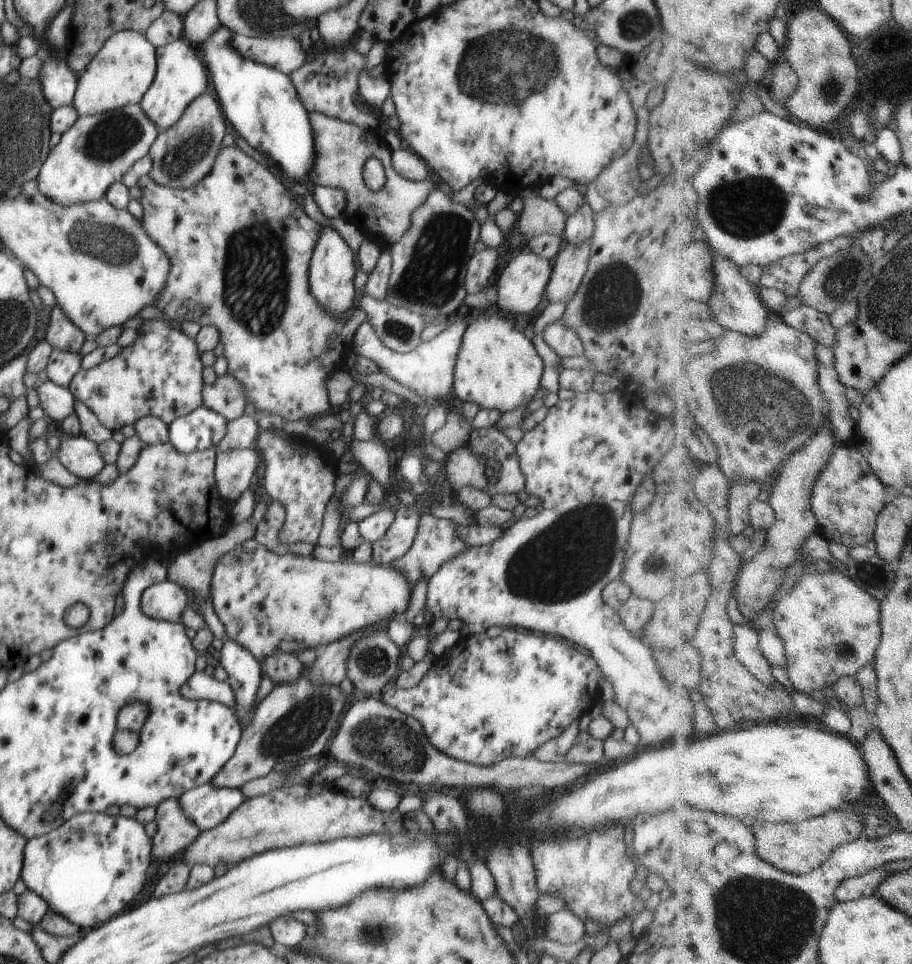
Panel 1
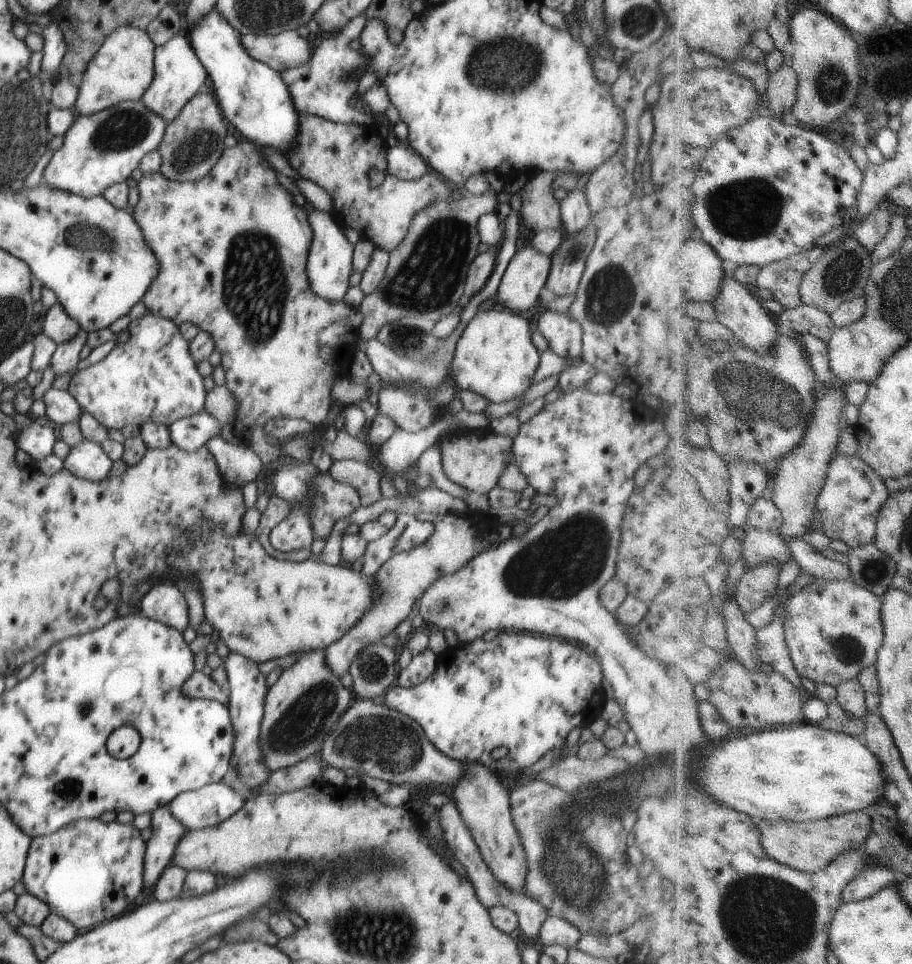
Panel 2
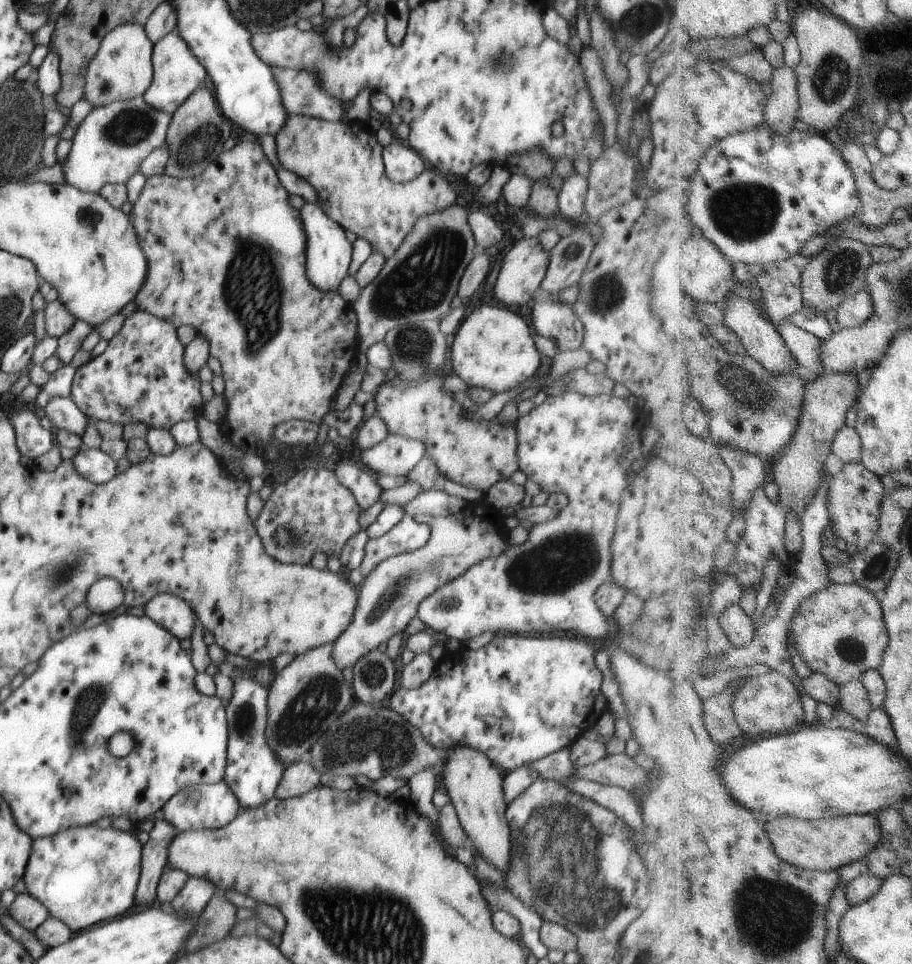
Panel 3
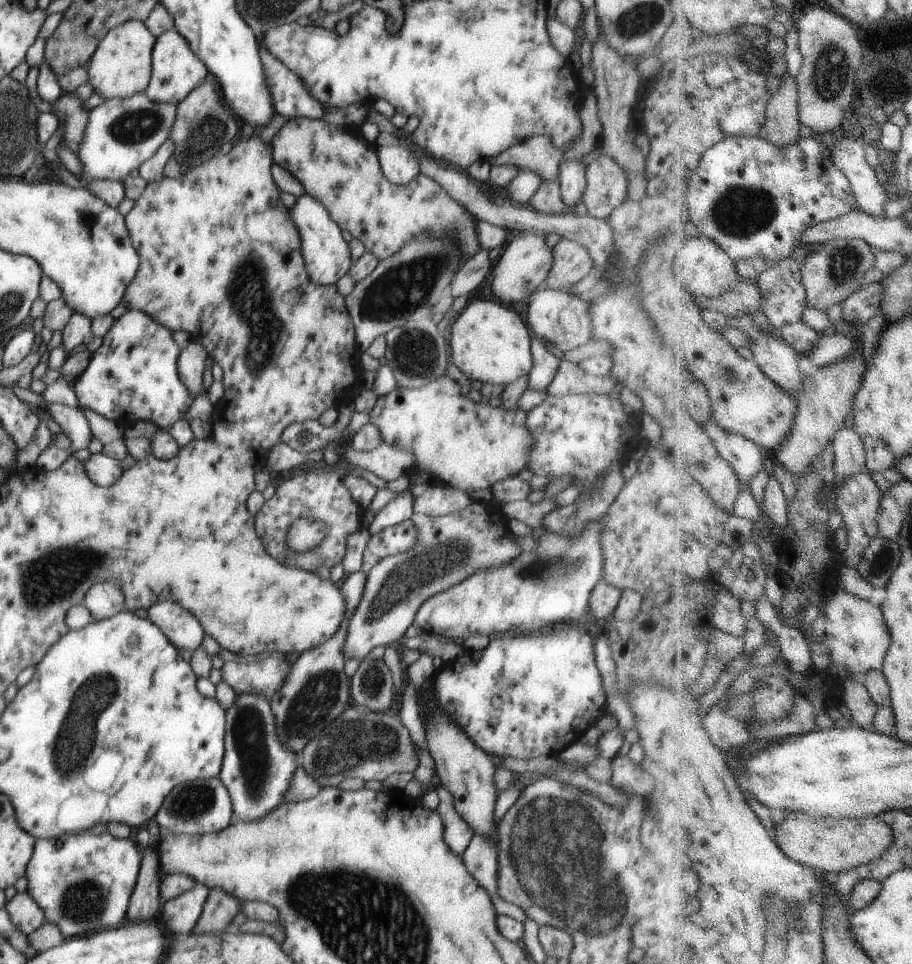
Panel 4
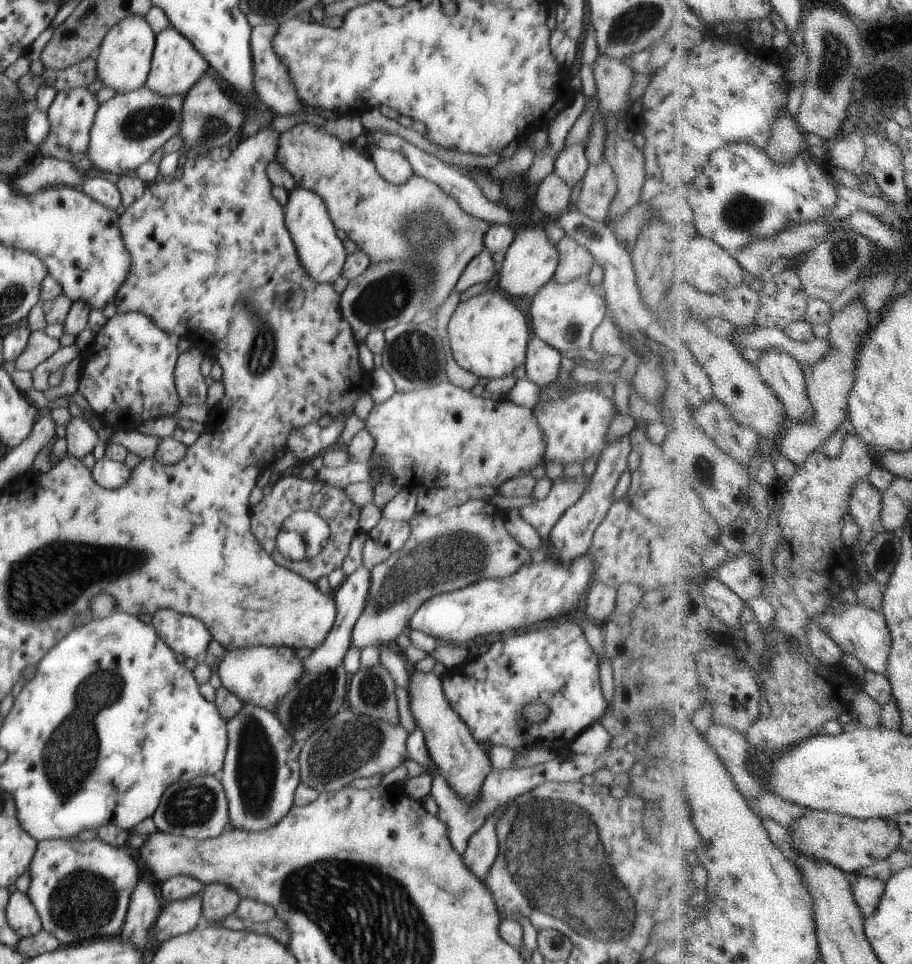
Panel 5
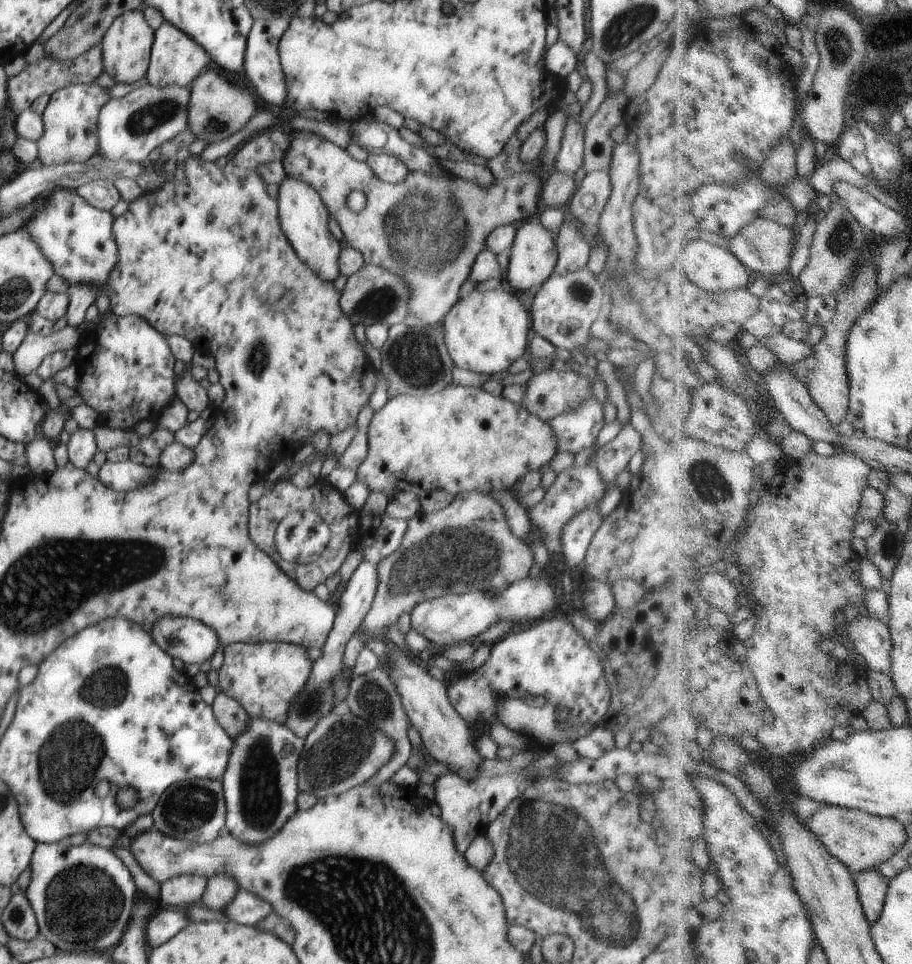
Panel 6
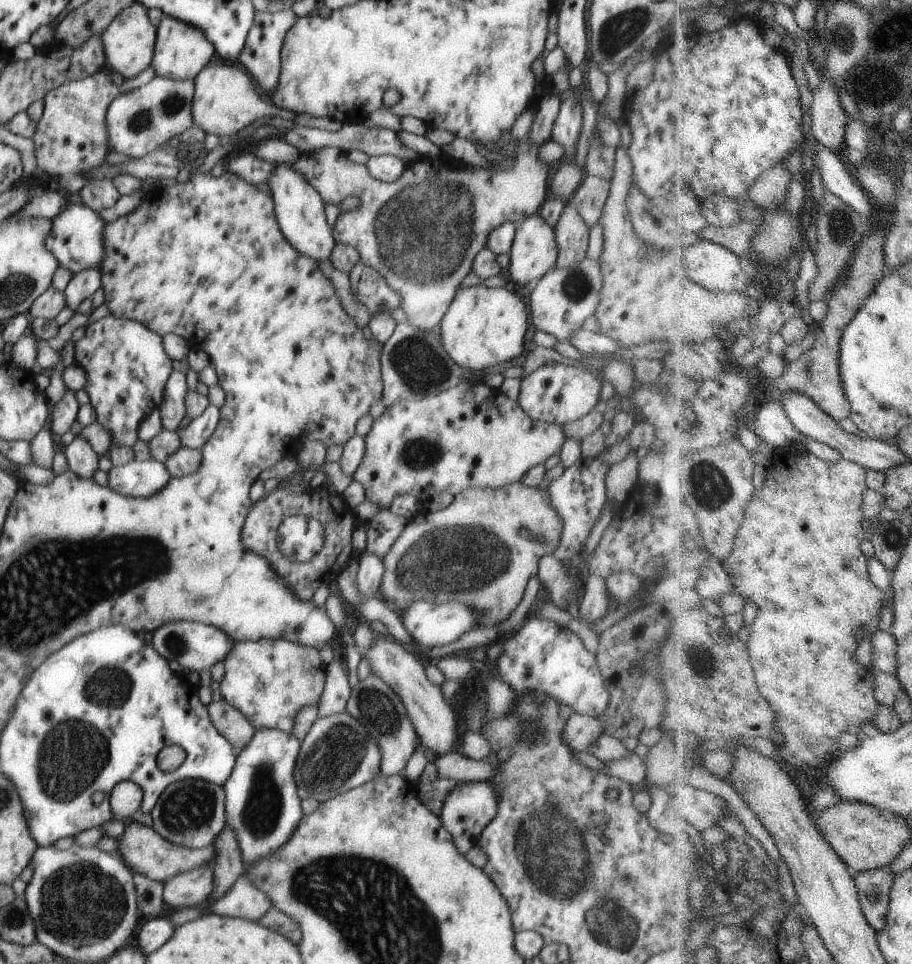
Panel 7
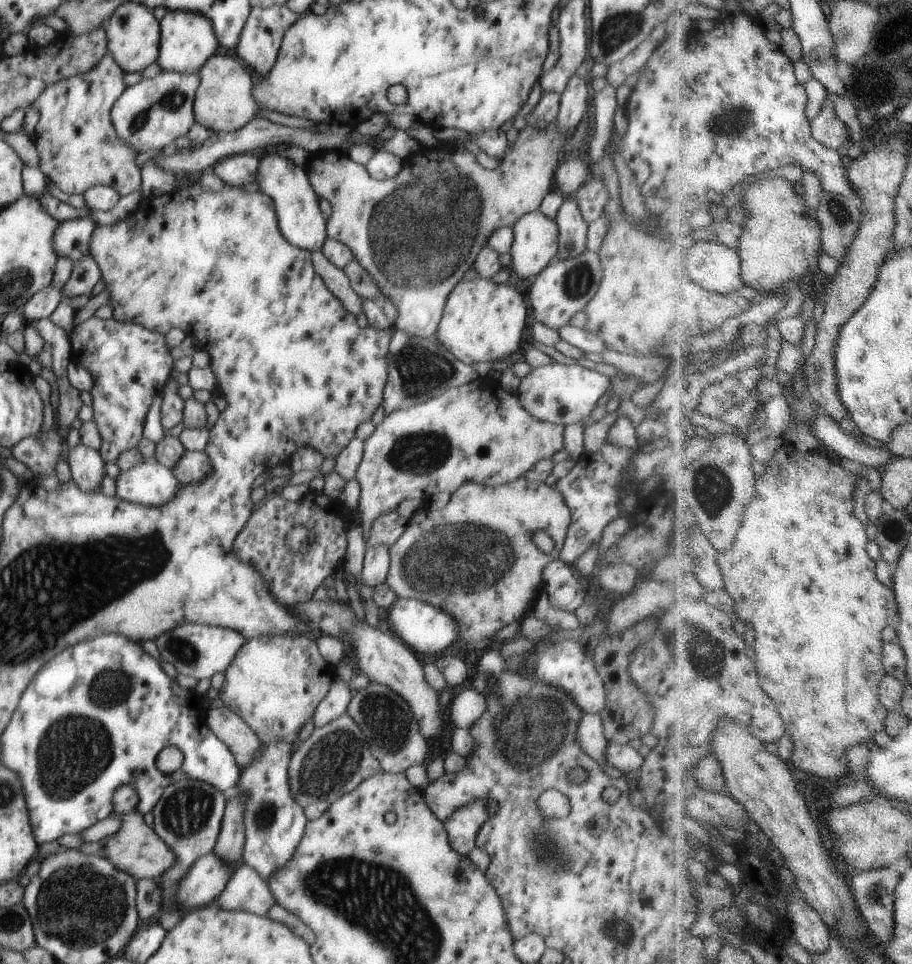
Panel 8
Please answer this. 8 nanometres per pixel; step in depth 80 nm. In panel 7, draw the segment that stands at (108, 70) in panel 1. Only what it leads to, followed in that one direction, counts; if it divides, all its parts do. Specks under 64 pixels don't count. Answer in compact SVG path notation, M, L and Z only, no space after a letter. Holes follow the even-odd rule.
M134 1L121 10L101 34L106 57L106 64L111 70L120 72L125 79L134 78L152 64L155 51L157 28L148 16L148 9Z

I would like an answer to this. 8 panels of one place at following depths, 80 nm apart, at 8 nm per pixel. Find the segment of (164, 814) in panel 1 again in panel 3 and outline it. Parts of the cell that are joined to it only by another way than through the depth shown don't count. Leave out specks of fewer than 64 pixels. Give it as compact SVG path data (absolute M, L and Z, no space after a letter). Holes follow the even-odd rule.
M158 814L155 817L154 822L154 828L149 832L149 840L143 844L143 849L141 852L141 873L134 899L134 904L144 904L146 907L150 907L150 904L152 904L154 900L157 900L157 886L162 873L168 866L167 850L176 835L173 825L169 822L166 822L161 817L161 814Z

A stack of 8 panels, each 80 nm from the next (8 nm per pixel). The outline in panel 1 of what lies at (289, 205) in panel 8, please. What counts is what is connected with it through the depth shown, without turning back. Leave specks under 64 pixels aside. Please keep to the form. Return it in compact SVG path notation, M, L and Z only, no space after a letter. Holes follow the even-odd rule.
M324 226L310 260L310 294L316 298L318 306L322 306L322 310L326 310L326 314L334 316L336 320L350 318L354 310L358 310L359 307L354 304L354 296L356 296L354 278L358 269L354 261L354 253L334 228Z

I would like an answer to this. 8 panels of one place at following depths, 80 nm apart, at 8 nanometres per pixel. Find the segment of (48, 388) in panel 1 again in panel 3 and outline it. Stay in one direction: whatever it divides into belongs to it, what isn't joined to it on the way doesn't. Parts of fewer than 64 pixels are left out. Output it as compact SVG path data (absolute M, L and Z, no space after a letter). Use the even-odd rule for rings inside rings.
M70 397L53 398L45 406L47 417L59 429L74 433L82 438L90 419L74 404Z

